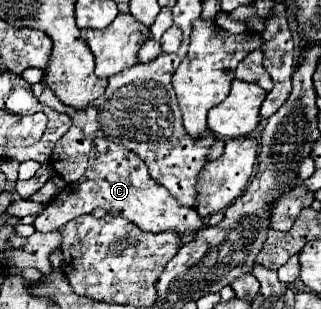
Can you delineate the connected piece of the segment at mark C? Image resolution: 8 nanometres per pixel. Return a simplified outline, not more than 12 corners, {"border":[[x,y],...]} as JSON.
{"border":[[94,138],[84,176],[36,218],[54,232],[104,208],[146,232],[202,228],[136,154]]}

